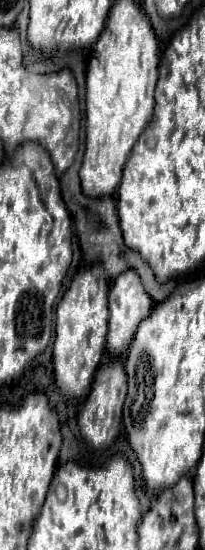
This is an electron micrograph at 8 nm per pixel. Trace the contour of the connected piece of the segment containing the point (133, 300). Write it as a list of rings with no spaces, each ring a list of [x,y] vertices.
[[[132,268],[112,282],[108,298],[110,330],[106,336],[106,348],[110,354],[122,356],[128,350],[138,324],[150,314],[152,304],[152,298]]]

